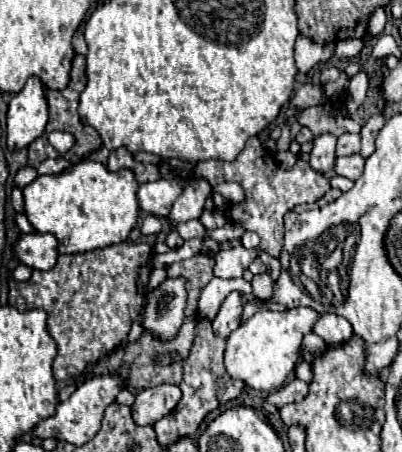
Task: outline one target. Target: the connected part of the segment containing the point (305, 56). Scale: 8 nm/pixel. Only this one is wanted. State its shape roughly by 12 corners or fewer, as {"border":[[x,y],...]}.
{"border":[[296,39],[296,67],[310,71],[334,55],[334,43]]}

